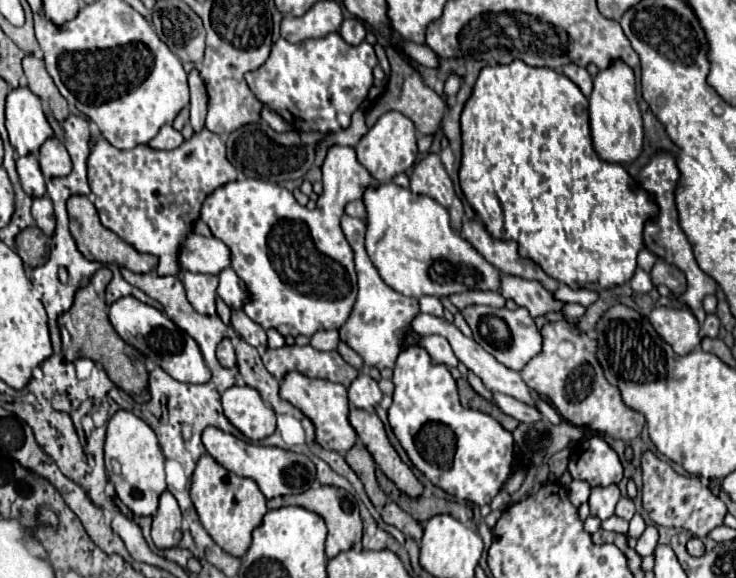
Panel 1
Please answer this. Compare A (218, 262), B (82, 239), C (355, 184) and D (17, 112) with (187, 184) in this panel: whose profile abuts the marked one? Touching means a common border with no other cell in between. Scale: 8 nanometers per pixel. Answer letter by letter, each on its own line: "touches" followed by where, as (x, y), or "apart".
A: touches (179, 251)
B: touches (120, 237)
C: touches (213, 191)
D: apart

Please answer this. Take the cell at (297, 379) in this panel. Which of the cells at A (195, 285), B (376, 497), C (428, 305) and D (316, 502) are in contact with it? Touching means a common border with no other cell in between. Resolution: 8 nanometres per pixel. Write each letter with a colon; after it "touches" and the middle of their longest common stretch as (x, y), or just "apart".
A: apart
B: touches (351, 447)
C: apart
D: apart

